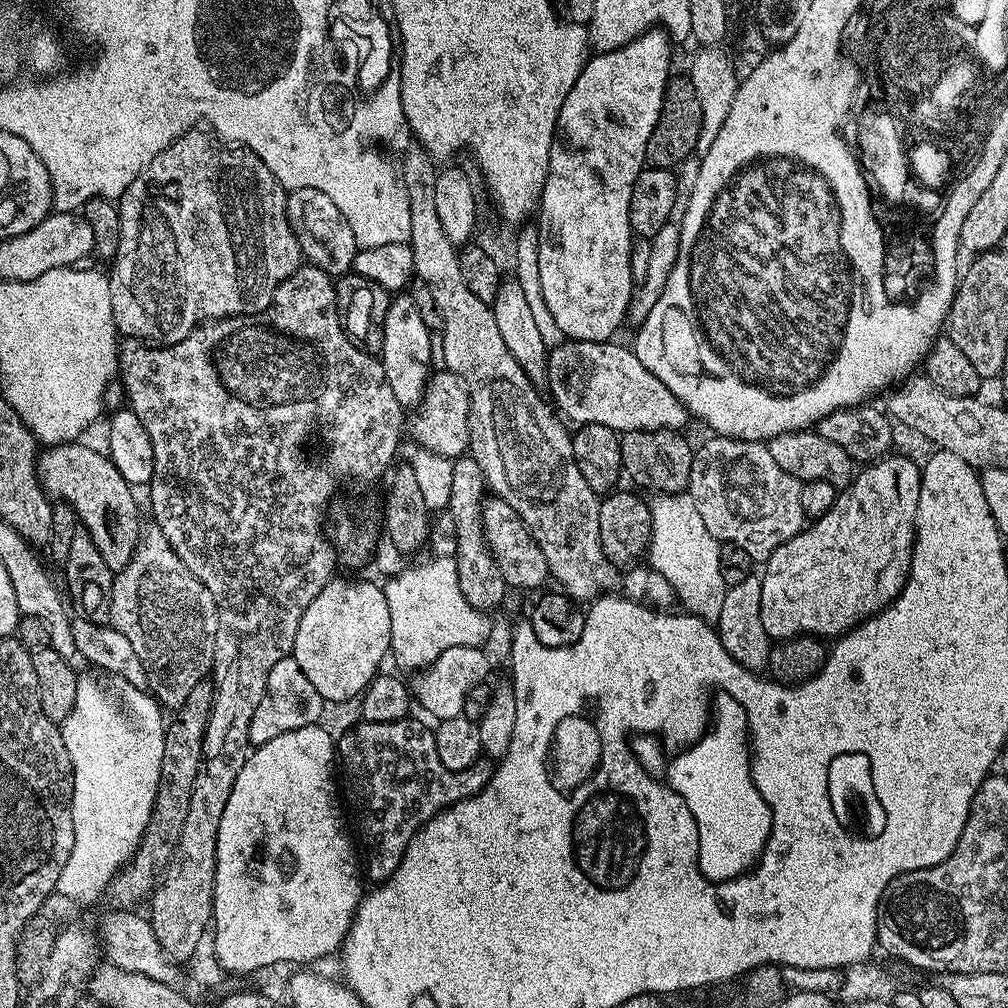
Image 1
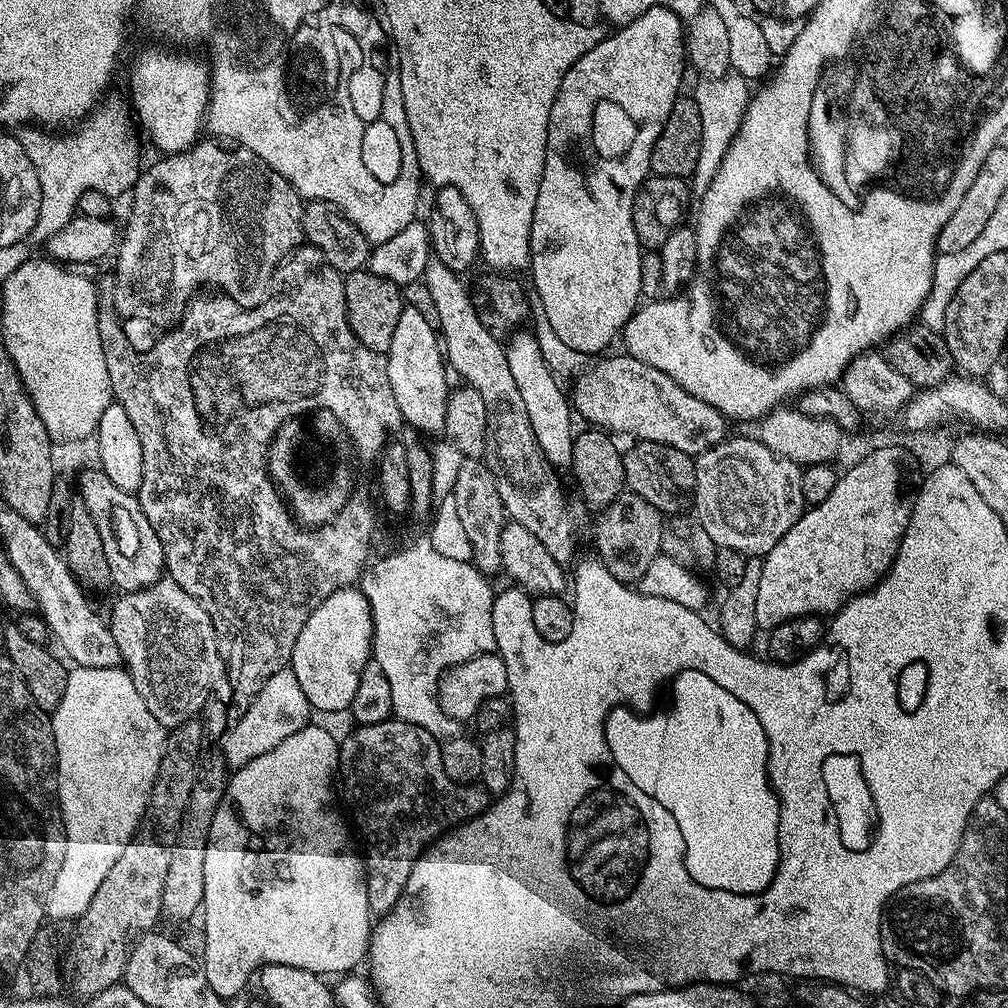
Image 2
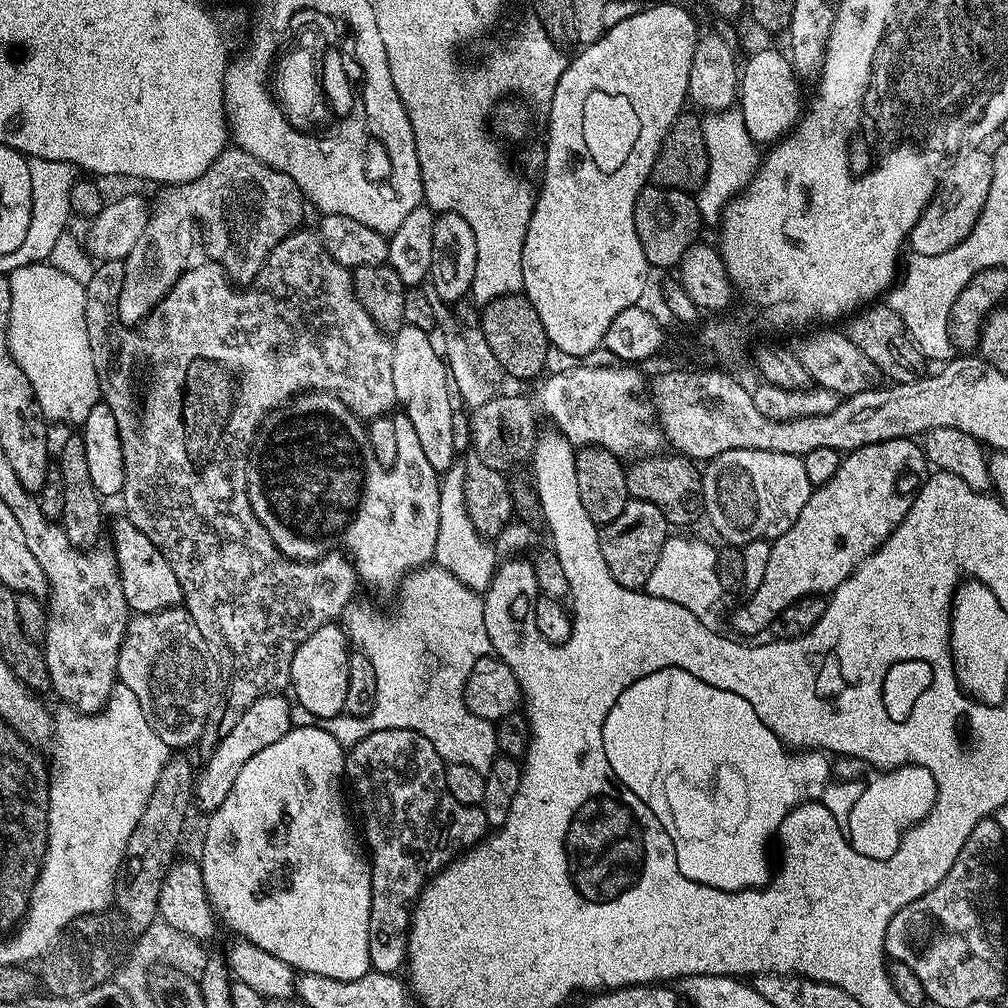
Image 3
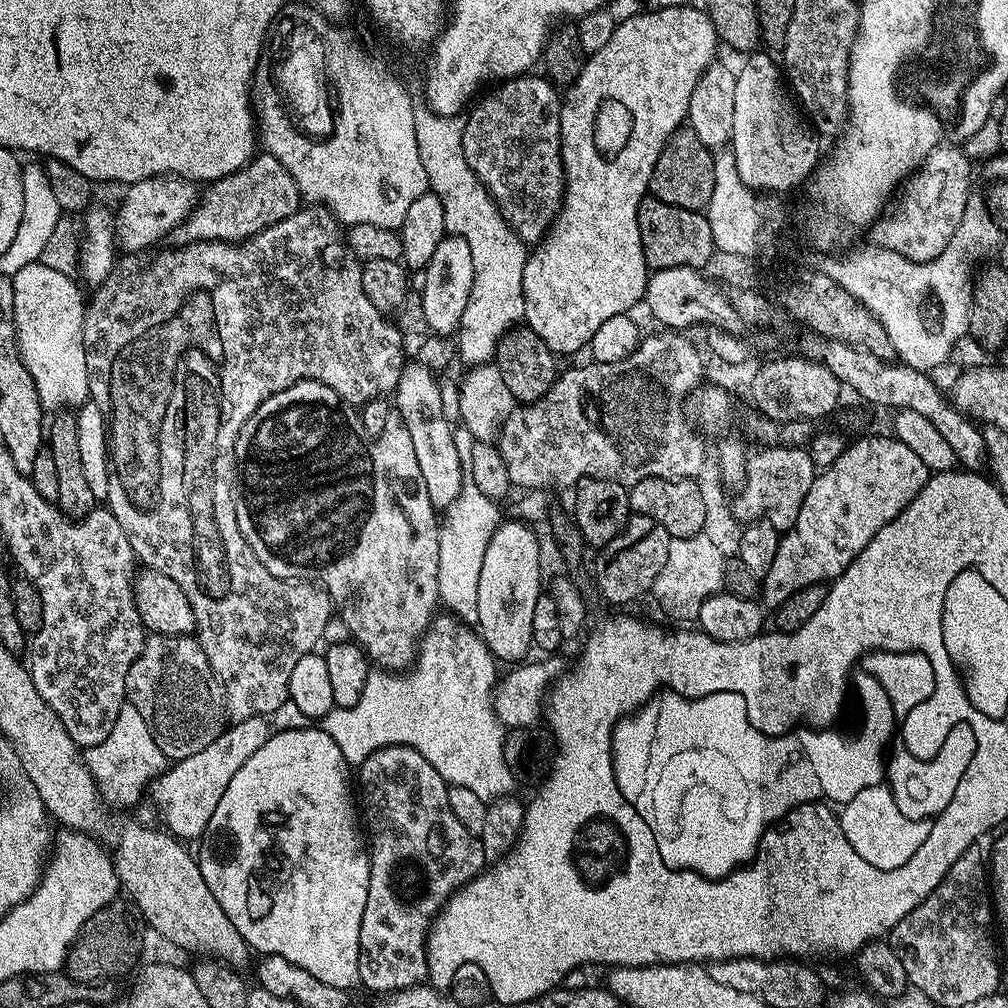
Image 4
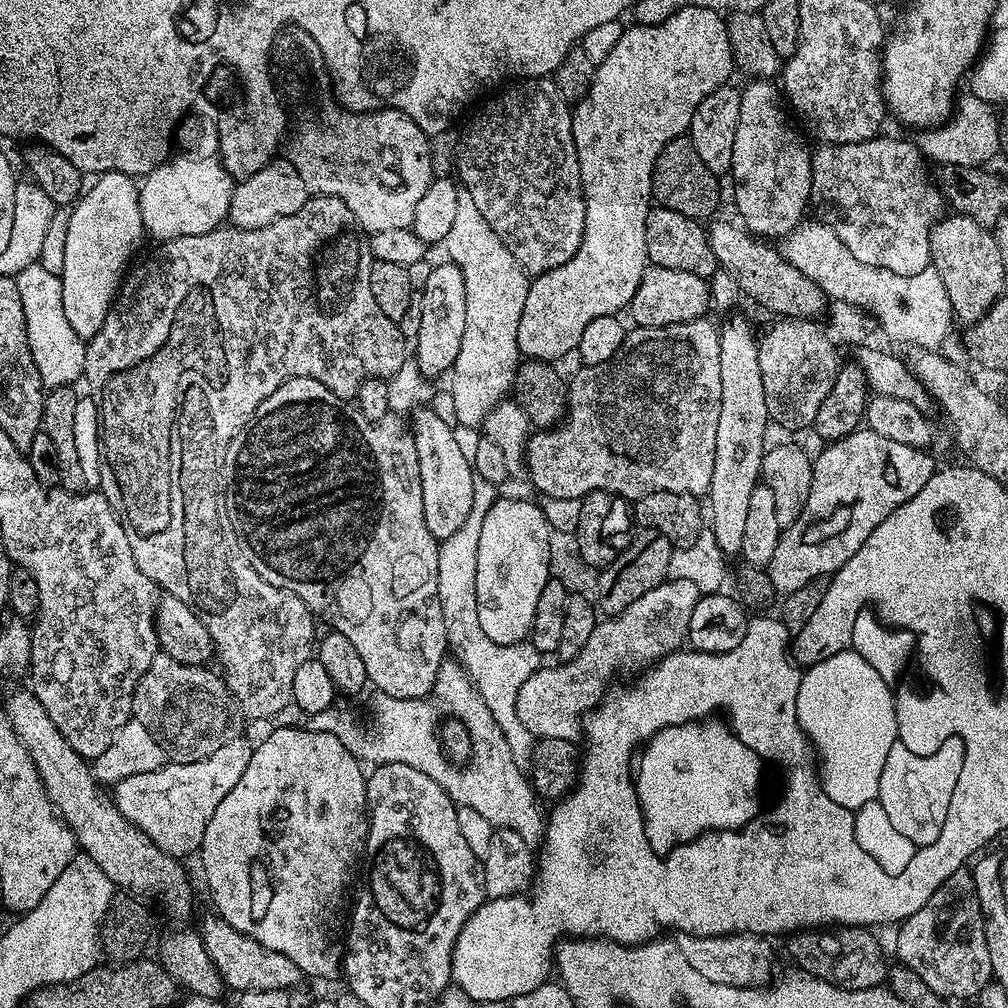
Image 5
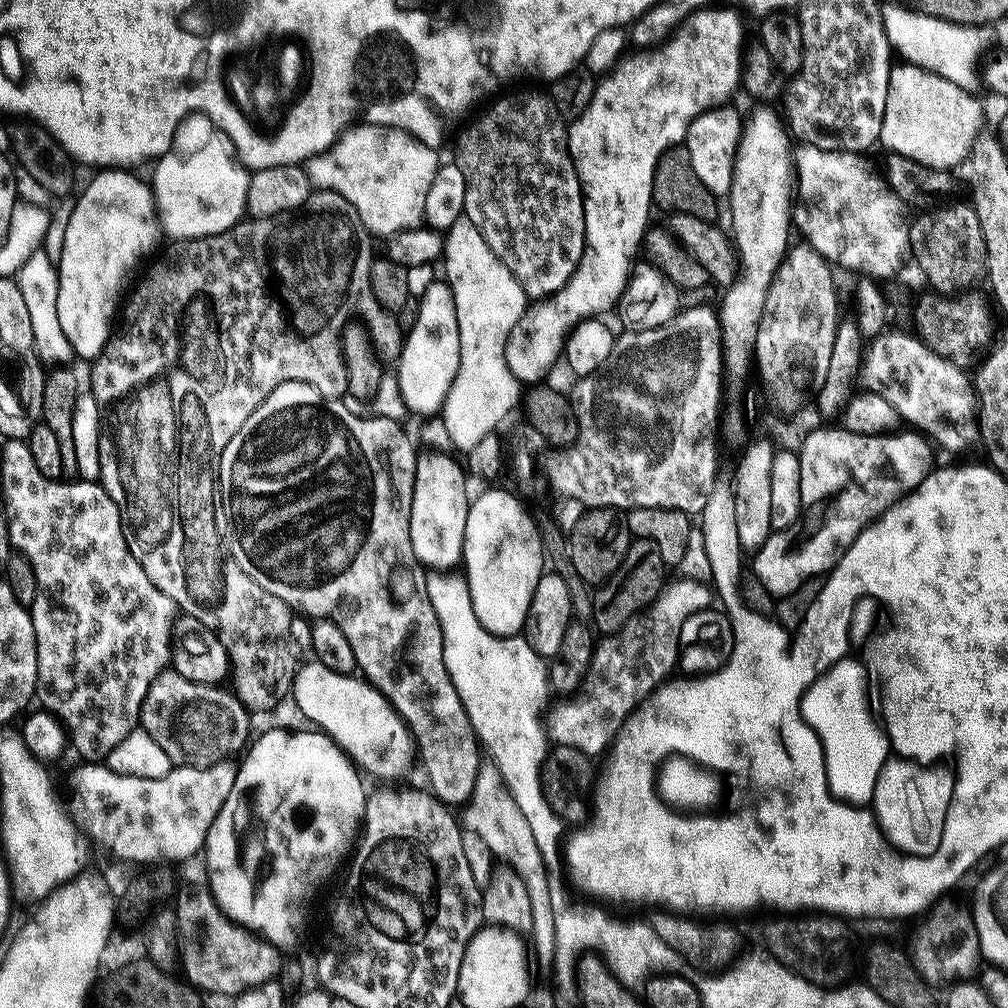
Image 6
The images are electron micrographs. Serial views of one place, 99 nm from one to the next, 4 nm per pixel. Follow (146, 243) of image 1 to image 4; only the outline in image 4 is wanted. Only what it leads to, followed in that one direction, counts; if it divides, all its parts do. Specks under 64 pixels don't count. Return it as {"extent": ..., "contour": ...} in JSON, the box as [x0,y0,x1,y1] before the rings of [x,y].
{"extent":[178,154,302,242],"contour":[[[267,154],[253,155],[237,172],[211,181],[205,188],[208,189],[200,205],[191,209],[190,215],[178,229],[179,235],[185,236],[185,241],[243,242],[256,236],[263,228],[290,218],[290,214],[299,212],[302,207],[302,197],[294,178],[290,178],[278,158]]]}

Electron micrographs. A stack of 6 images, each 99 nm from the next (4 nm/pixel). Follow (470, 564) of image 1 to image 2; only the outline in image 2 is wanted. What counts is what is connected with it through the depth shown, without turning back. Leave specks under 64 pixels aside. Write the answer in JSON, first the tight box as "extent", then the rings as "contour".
{"extent":[451,458,506,573],"contour":[[[464,458],[451,495],[454,498],[454,506],[458,510],[458,519],[462,522],[467,540],[470,541],[471,563],[475,564],[476,569],[482,573],[499,573],[501,571],[500,547],[502,546],[502,530],[506,523],[506,513],[502,498],[498,494],[496,475],[490,471],[483,459]]]}

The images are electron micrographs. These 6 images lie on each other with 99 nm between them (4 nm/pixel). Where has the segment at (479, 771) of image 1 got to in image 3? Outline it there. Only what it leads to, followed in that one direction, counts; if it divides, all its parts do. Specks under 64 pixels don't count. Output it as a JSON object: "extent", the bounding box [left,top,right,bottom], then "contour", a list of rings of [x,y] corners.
{"extent":[344,730,490,974],"contour":[[[378,730],[377,732],[372,732],[366,738],[362,738],[362,742],[358,742],[354,747],[347,749],[344,757],[344,774],[347,783],[352,783],[353,790],[360,795],[360,812],[364,815],[364,832],[362,828],[362,836],[366,841],[366,848],[370,853],[372,866],[372,909],[370,910],[370,930],[368,931],[368,957],[372,963],[371,971],[373,972],[396,974],[405,967],[408,958],[407,934],[412,922],[412,908],[409,905],[420,897],[420,892],[431,877],[441,872],[451,860],[464,855],[468,849],[473,848],[475,844],[479,844],[485,836],[489,835],[490,829],[486,822],[486,814],[483,807],[462,804],[450,794],[450,790],[446,786],[446,778],[444,777],[445,767],[446,762],[440,757],[438,750],[434,750],[434,746],[430,746],[430,738],[422,738],[422,734],[418,734],[414,730]]]}

